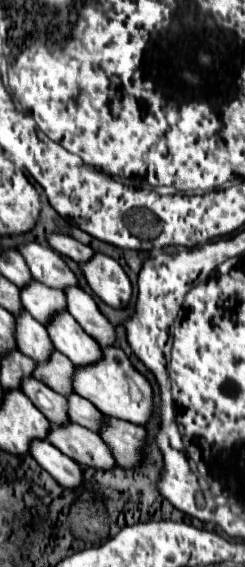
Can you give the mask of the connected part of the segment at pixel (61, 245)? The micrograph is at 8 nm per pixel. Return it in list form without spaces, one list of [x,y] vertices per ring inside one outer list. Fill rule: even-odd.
[[[50,234],[50,236],[48,236],[48,242],[50,242],[50,246],[52,246],[56,252],[60,252],[62,256],[72,258],[72,260],[78,262],[78,264],[88,262],[88,260],[94,256],[94,250],[92,250],[90,246],[74,240],[74,238],[66,236],[66,234]]]

